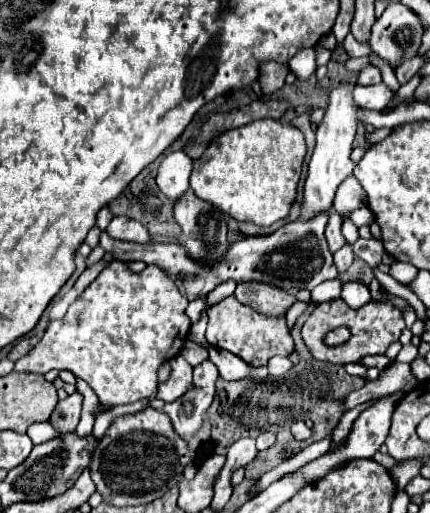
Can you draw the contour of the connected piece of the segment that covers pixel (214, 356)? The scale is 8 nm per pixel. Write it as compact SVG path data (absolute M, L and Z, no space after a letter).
M209 347L209 361L219 369L219 375L225 381L245 379L247 375L261 375L261 379L269 376L267 367L251 369L251 367L247 367L247 363L243 363L243 359L235 357L233 353L219 349L219 347Z

